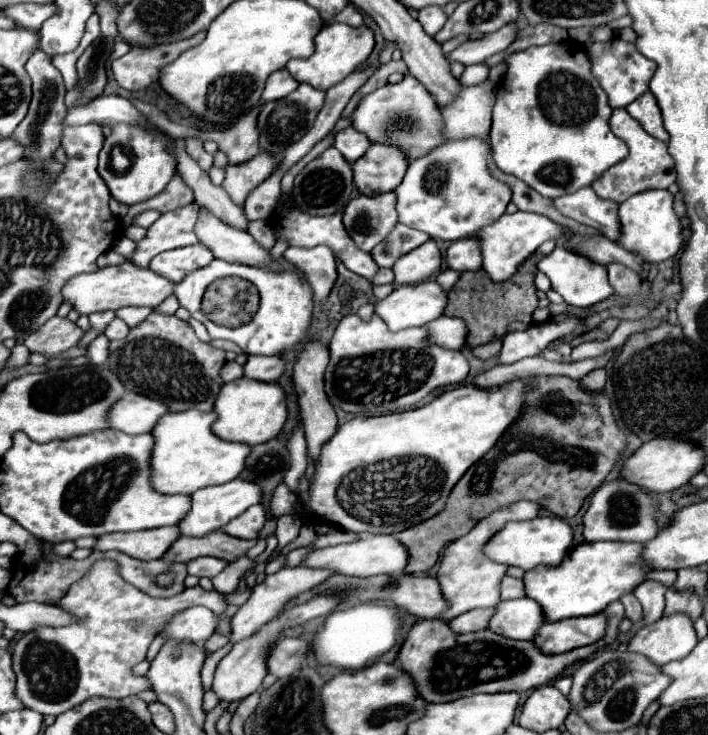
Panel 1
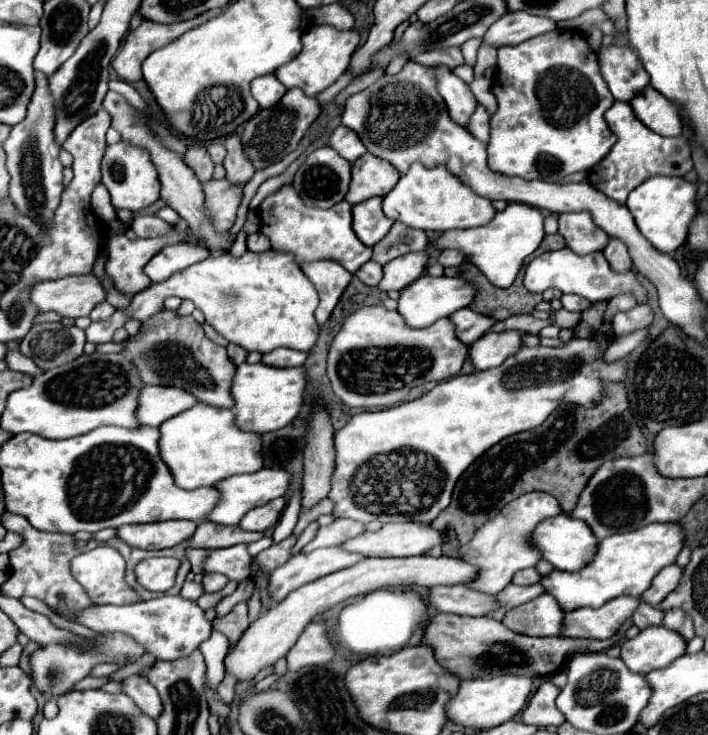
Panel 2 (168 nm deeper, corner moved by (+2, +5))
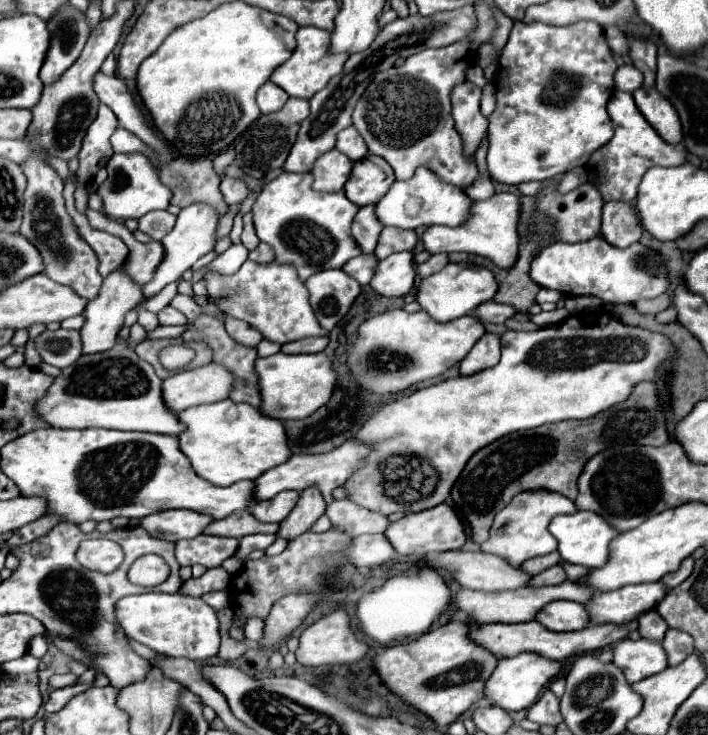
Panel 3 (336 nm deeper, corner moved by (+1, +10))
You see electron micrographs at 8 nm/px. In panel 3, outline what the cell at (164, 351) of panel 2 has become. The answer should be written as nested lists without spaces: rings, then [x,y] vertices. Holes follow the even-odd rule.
[[[200,314],[194,322],[190,322],[188,330],[182,334],[184,342],[204,342],[212,348],[212,362],[224,366],[228,372],[232,372],[234,382],[232,382],[232,392],[230,392],[230,400],[232,402],[246,402],[250,406],[260,406],[260,398],[258,398],[258,390],[256,390],[256,372],[254,372],[254,360],[256,360],[256,348],[246,348],[236,344],[224,330],[224,322],[208,316],[208,314]]]

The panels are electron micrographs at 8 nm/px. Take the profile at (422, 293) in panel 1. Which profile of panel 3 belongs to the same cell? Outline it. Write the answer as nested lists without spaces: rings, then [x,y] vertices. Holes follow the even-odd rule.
[[[448,264],[444,270],[424,278],[418,286],[416,292],[416,302],[424,312],[428,312],[436,322],[450,322],[454,318],[470,314],[476,306],[482,302],[492,300],[496,294],[498,284],[492,276],[490,270],[480,268],[480,266],[470,266],[470,264]]]

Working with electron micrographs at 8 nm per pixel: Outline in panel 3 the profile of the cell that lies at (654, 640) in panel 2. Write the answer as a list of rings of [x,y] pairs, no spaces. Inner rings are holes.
[[[624,638],[614,646],[612,662],[620,666],[628,682],[634,684],[646,676],[658,674],[664,668],[668,668],[668,654],[662,642],[648,638],[640,638],[640,640]]]

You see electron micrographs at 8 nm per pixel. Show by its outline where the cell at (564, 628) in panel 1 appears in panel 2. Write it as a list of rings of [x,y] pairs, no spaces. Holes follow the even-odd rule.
[[[615,597],[601,605],[599,609],[583,607],[565,615],[563,635],[565,637],[583,637],[583,639],[607,639],[617,633],[617,629],[633,615],[635,607],[641,603],[641,597]]]

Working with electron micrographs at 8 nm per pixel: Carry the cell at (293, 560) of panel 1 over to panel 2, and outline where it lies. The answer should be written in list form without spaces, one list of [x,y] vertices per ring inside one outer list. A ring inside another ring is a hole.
[[[333,519],[333,523],[319,529],[317,537],[303,547],[303,551],[315,551],[319,547],[335,547],[365,533],[365,523],[355,523],[353,519]]]

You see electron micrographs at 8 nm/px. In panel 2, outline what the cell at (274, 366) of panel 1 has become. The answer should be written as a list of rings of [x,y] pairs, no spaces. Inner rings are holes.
[[[273,349],[263,355],[263,363],[273,367],[297,367],[303,365],[307,359],[307,353],[295,351],[295,349]]]

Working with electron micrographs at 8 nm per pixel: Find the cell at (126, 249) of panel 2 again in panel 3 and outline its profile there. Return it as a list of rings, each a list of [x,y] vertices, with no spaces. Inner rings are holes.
[[[124,266],[116,268],[110,276],[106,276],[100,294],[96,296],[96,300],[90,300],[88,306],[86,306],[86,310],[84,310],[86,324],[84,324],[82,330],[80,330],[84,354],[96,354],[96,352],[110,350],[110,348],[116,344],[118,330],[122,328],[124,314],[126,314],[128,310],[132,310],[136,304],[140,304],[142,298],[144,298],[144,296],[142,296],[142,286],[140,286],[138,282],[134,282],[134,280],[126,274]]]

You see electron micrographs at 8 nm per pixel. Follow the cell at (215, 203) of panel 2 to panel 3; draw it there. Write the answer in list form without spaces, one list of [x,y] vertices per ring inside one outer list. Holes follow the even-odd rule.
[[[204,202],[190,204],[188,208],[184,208],[184,210],[178,214],[178,220],[176,220],[174,230],[162,238],[162,244],[164,244],[164,250],[166,250],[164,262],[158,266],[154,280],[142,286],[144,298],[156,296],[166,284],[180,280],[182,274],[184,274],[200,256],[204,256],[204,254],[208,254],[208,252],[214,250],[214,246],[216,246],[218,220],[220,220],[218,210],[212,210],[212,206],[208,206],[208,204],[204,204]]]

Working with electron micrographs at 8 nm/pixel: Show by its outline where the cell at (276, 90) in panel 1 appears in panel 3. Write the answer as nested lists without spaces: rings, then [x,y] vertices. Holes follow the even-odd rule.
[[[264,82],[260,88],[258,88],[258,106],[264,114],[268,112],[276,112],[280,110],[280,106],[284,106],[284,102],[288,100],[288,94],[284,90],[280,90],[280,86],[276,86],[274,82]]]

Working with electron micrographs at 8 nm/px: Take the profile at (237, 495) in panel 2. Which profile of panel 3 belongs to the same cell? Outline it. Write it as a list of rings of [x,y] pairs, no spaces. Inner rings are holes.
[[[348,440],[344,442],[344,446],[328,452],[328,454],[302,454],[302,456],[292,456],[288,458],[284,464],[260,474],[256,480],[254,480],[254,502],[262,502],[262,500],[270,500],[274,498],[278,492],[284,492],[284,490],[304,490],[308,486],[316,486],[320,488],[320,492],[324,494],[326,502],[330,504],[332,502],[332,490],[342,486],[346,482],[346,478],[350,478],[352,470],[360,468],[366,454],[368,454],[370,446],[368,444],[362,444],[362,442],[356,442],[356,440]]]

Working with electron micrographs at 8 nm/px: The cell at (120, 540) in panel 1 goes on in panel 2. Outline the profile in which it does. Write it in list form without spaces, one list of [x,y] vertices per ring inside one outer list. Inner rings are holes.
[[[155,521],[145,525],[123,525],[117,537],[139,549],[175,547],[195,533],[193,521]]]

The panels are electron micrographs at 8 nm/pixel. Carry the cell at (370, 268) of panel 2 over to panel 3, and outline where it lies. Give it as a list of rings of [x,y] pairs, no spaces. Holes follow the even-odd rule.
[[[362,254],[352,258],[344,266],[344,272],[352,274],[352,278],[356,278],[360,284],[370,284],[372,276],[376,274],[376,266],[378,266],[378,258],[374,254]]]

